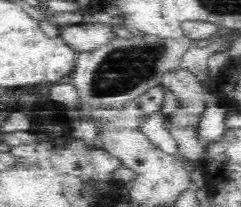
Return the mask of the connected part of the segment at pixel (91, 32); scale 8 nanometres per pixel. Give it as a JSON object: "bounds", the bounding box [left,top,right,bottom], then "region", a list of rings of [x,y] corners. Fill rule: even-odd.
{"bounds":[61,23,117,52],"region":[[[77,23],[61,29],[65,42],[74,46],[79,52],[91,50],[101,46],[103,42],[110,42],[117,35],[112,31],[112,25],[106,23]]]}

